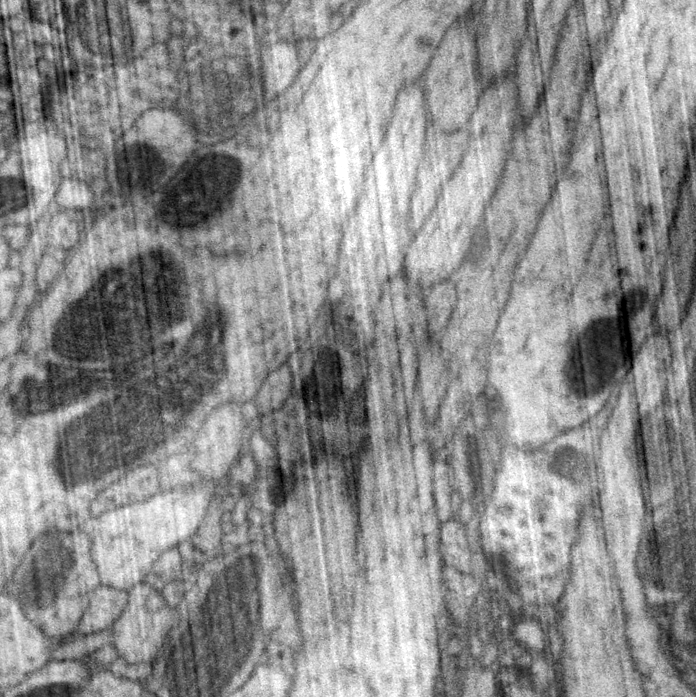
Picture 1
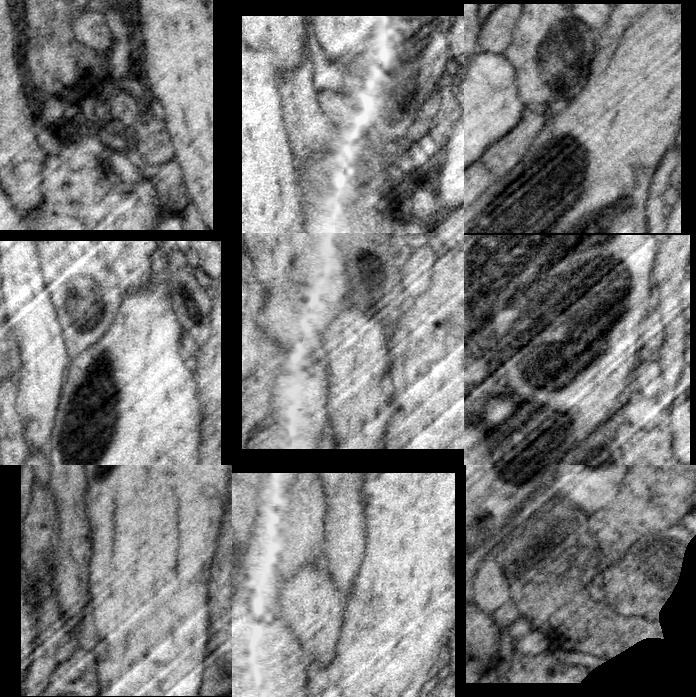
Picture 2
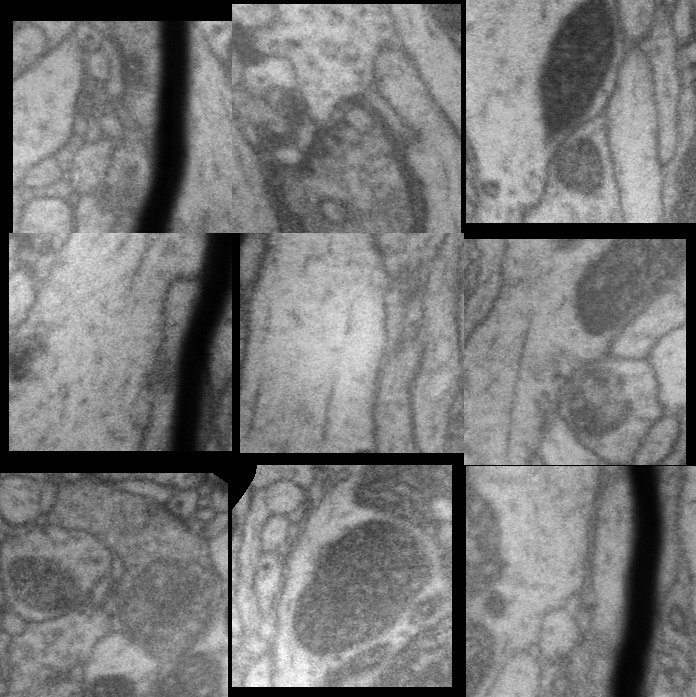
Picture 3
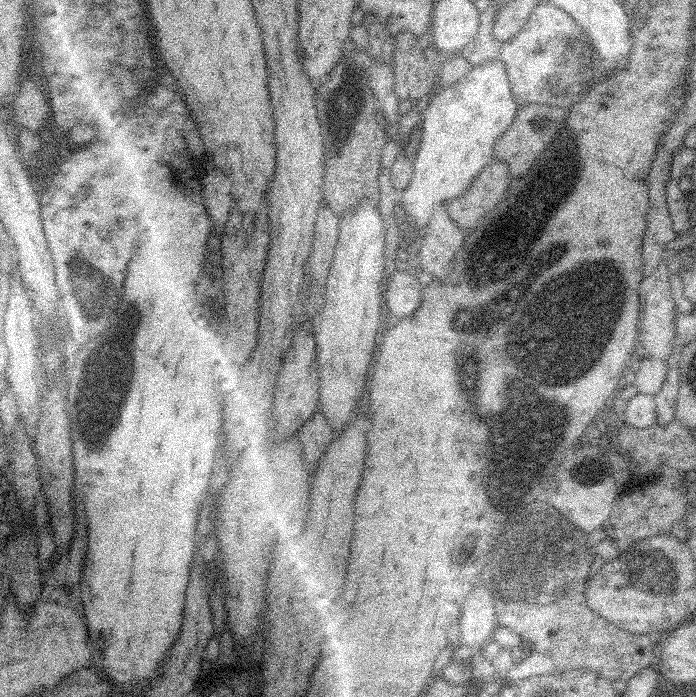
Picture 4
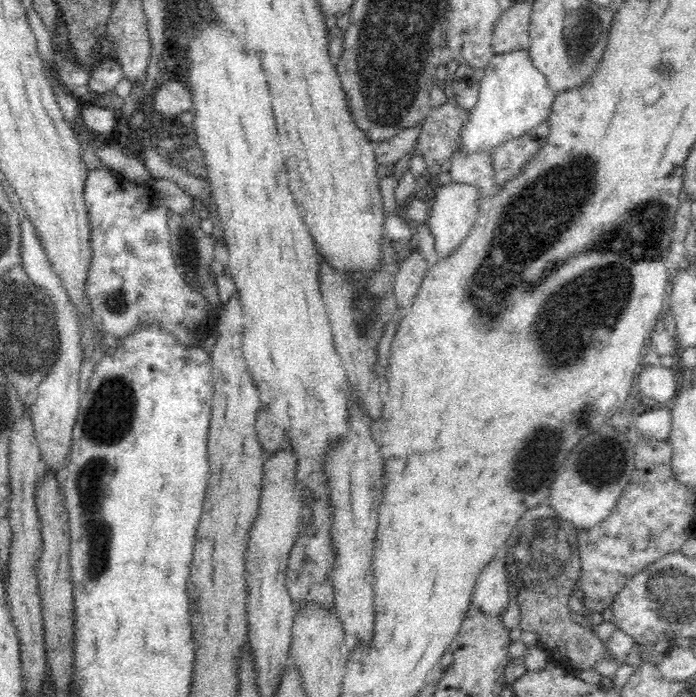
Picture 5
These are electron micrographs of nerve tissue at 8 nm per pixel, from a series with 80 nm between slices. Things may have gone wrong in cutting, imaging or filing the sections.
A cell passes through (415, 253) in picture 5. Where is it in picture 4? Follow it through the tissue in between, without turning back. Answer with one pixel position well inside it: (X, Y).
(403, 293)

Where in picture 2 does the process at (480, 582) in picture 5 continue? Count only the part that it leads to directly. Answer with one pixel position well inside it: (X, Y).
(491, 590)

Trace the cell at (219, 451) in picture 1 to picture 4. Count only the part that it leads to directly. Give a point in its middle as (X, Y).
(443, 239)

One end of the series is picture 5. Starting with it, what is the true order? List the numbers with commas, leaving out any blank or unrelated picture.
5, 1, 2, 3, 4

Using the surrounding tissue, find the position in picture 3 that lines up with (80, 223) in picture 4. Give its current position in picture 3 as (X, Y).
(354, 22)

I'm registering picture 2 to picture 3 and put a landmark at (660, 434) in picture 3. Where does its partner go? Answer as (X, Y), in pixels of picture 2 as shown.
(499, 33)

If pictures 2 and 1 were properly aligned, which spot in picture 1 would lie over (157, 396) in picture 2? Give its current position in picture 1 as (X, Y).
(528, 368)

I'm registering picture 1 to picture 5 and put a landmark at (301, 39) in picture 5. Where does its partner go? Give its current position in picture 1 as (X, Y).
(309, 659)

